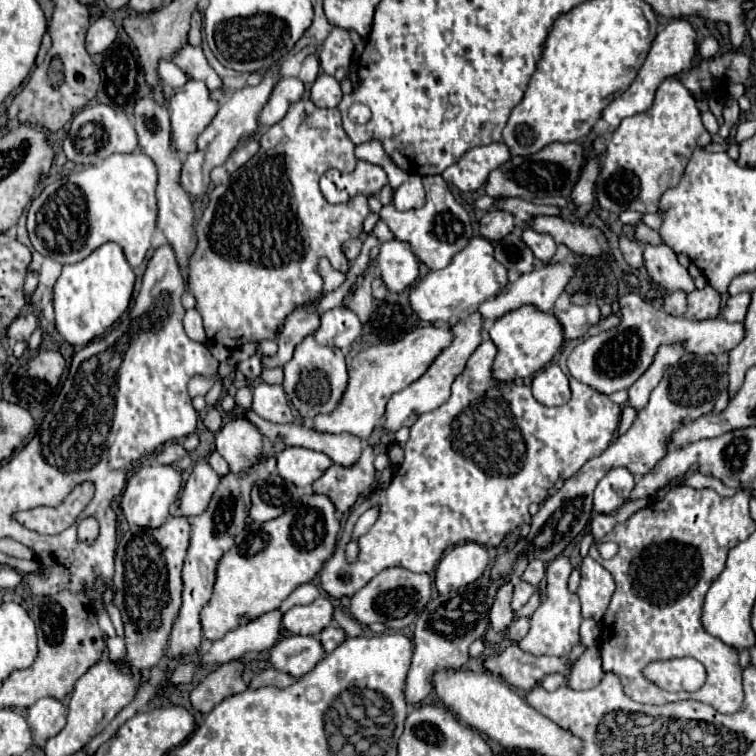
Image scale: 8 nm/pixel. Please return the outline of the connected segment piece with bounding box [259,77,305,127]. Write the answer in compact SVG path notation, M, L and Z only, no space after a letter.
M281 77L279 83L273 87L267 105L259 113L259 121L263 125L267 125L267 127L279 123L285 117L289 105L299 101L303 97L303 93L305 93L305 87L303 87L301 79L297 79L297 77Z

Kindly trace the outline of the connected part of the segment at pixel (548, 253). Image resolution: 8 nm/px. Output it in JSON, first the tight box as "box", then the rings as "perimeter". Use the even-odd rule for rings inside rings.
{"box":[521,227,557,261],"perimeter":[[[525,227],[525,229],[523,229],[521,241],[523,241],[523,243],[533,251],[533,255],[535,255],[537,259],[541,259],[541,261],[551,259],[551,257],[555,255],[555,249],[557,249],[557,245],[555,245],[555,241],[553,241],[551,235],[547,235],[547,233],[537,233],[537,231],[531,229],[531,227]]]}

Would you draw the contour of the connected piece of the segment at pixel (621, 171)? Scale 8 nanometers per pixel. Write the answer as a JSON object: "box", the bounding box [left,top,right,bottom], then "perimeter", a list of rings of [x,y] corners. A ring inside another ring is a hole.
{"box":[595,77,711,215],"perimeter":[[[677,77],[665,79],[657,89],[653,107],[623,119],[609,137],[605,165],[601,167],[595,187],[601,209],[617,215],[623,211],[655,213],[661,195],[679,183],[693,151],[707,143],[711,143],[711,135],[703,127],[695,97]]]}

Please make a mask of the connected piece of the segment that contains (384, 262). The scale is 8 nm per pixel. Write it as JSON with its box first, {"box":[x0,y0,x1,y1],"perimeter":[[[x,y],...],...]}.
{"box":[377,239,419,293],"perimeter":[[[397,239],[381,245],[377,267],[381,269],[381,277],[389,293],[403,293],[419,277],[419,263],[413,251],[407,243]]]}

